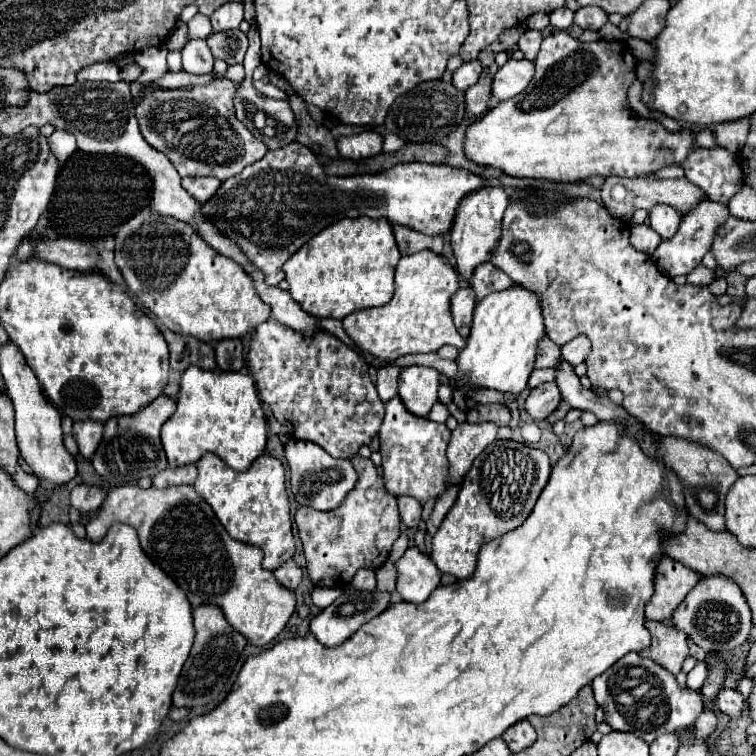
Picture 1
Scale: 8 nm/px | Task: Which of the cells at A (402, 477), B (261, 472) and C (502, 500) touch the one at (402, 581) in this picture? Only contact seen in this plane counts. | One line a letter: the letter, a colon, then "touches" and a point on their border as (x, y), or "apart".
A: apart
B: apart
C: touches (435, 564)

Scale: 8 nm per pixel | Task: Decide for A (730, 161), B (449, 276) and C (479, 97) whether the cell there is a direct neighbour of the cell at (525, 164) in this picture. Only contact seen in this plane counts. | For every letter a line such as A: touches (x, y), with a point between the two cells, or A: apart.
A: touches (688, 155)
B: apart
C: touches (482, 115)

